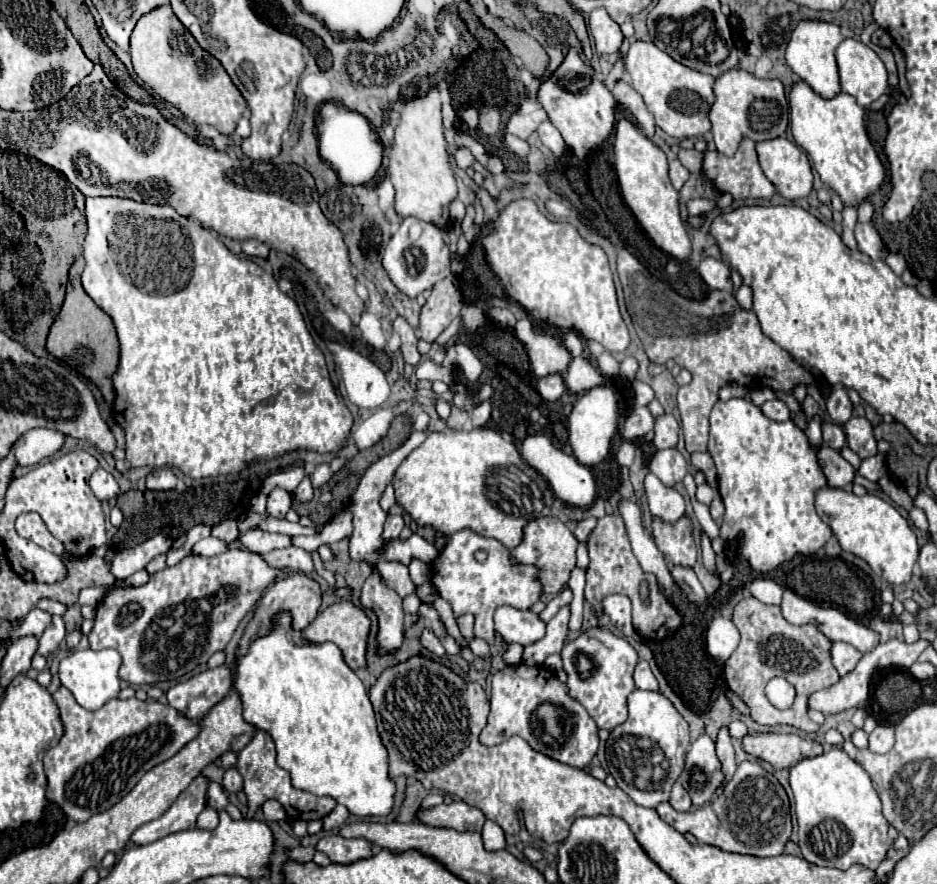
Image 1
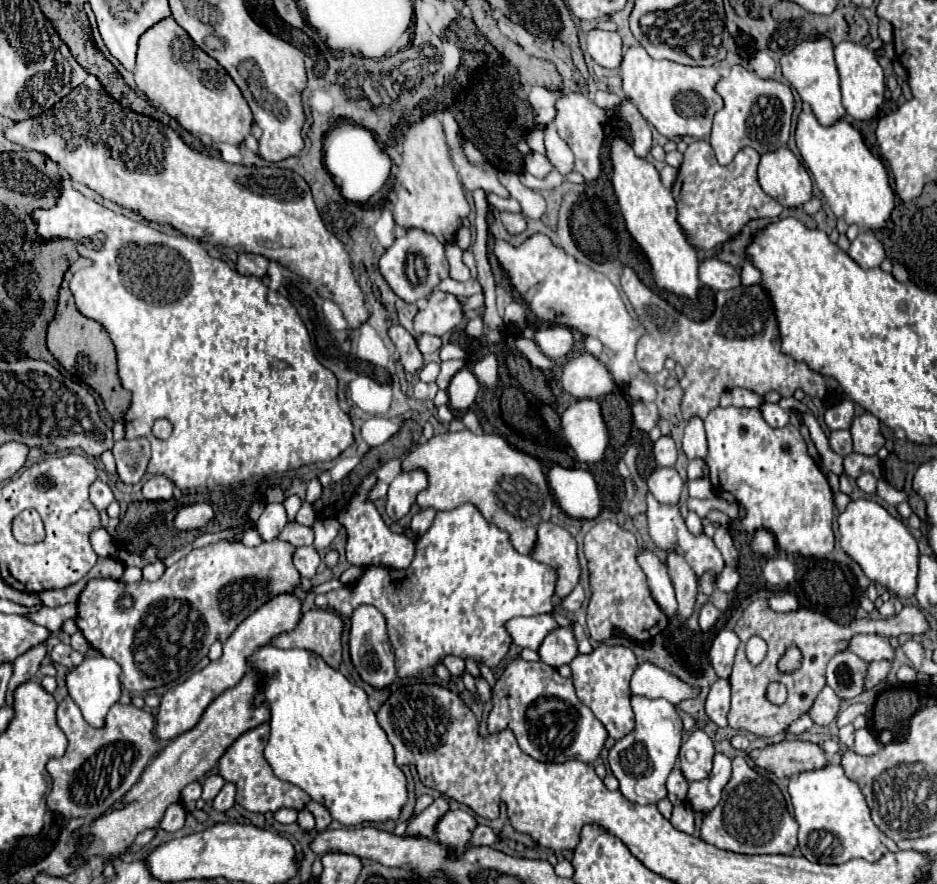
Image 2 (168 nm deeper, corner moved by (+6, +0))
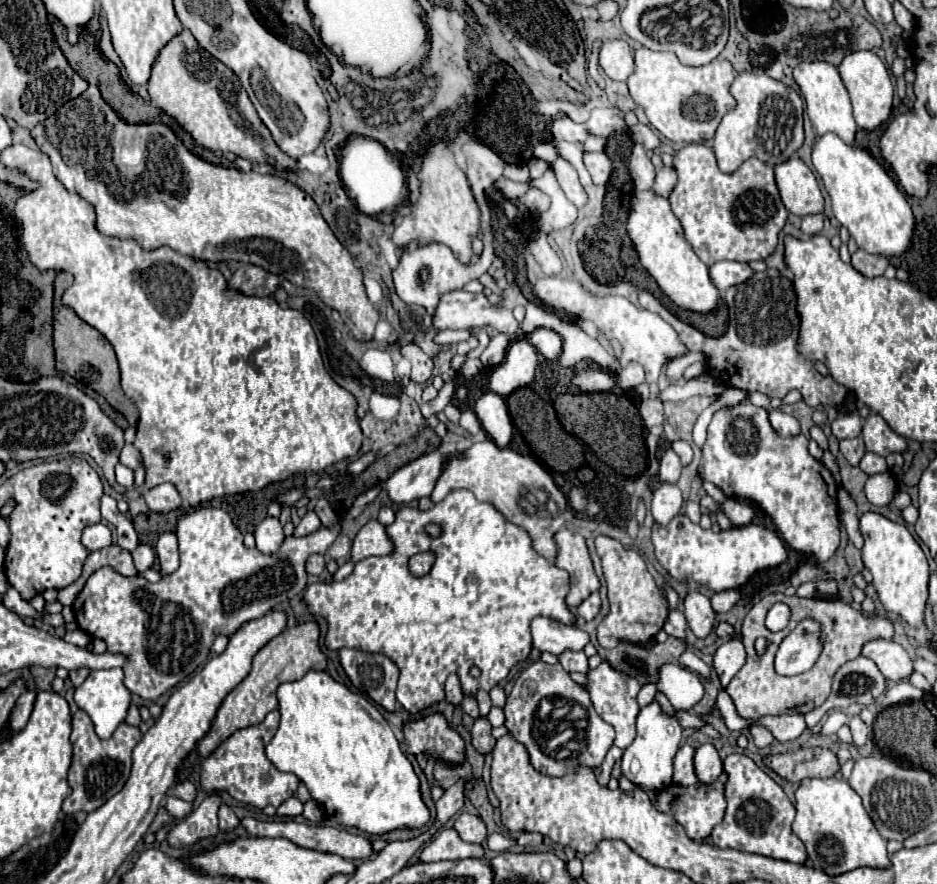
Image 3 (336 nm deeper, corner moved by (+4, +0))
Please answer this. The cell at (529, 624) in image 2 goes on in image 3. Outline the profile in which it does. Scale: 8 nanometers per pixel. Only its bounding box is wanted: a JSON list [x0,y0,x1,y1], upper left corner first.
[530,617,588,655]

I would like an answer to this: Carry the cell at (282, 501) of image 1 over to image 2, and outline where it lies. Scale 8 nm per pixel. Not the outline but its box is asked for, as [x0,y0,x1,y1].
[256,503,288,541]

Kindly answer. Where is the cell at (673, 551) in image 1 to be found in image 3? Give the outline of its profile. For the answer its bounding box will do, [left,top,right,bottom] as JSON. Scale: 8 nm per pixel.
[682,589,716,637]

